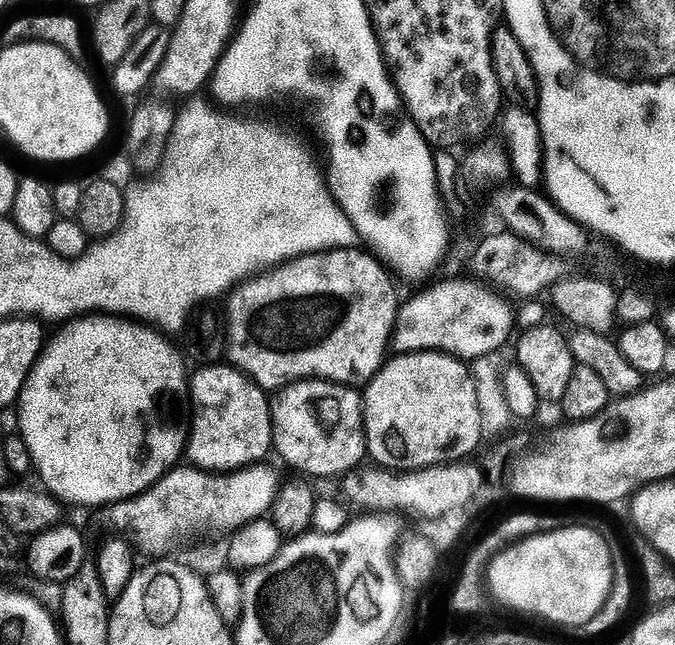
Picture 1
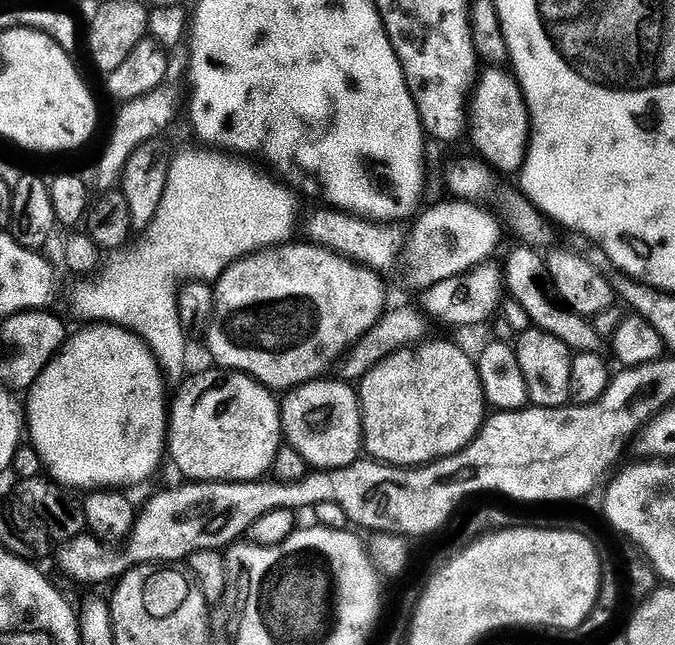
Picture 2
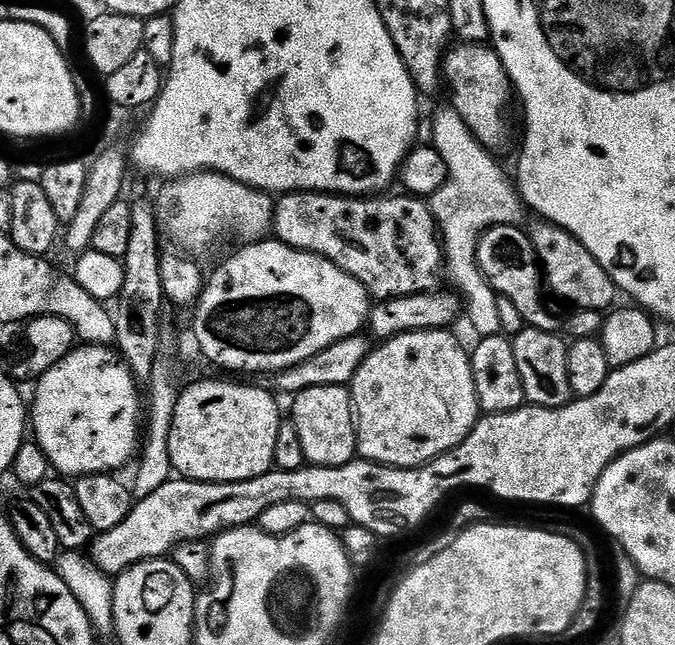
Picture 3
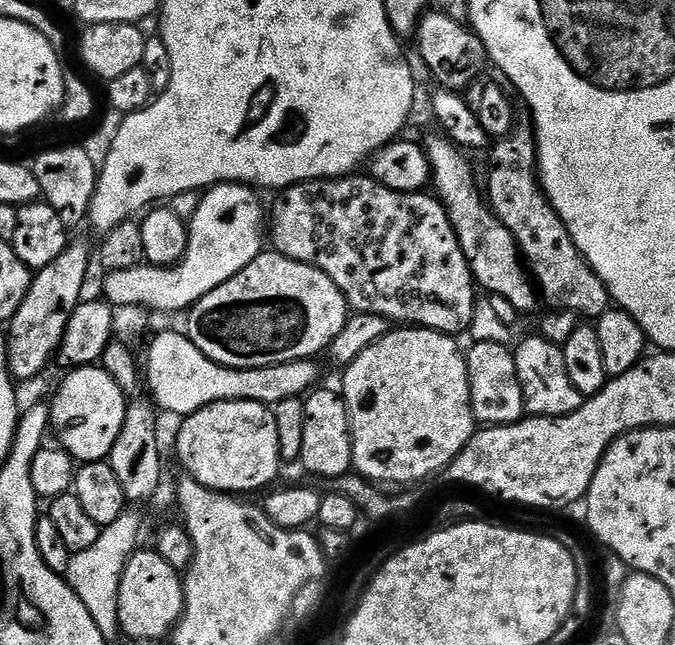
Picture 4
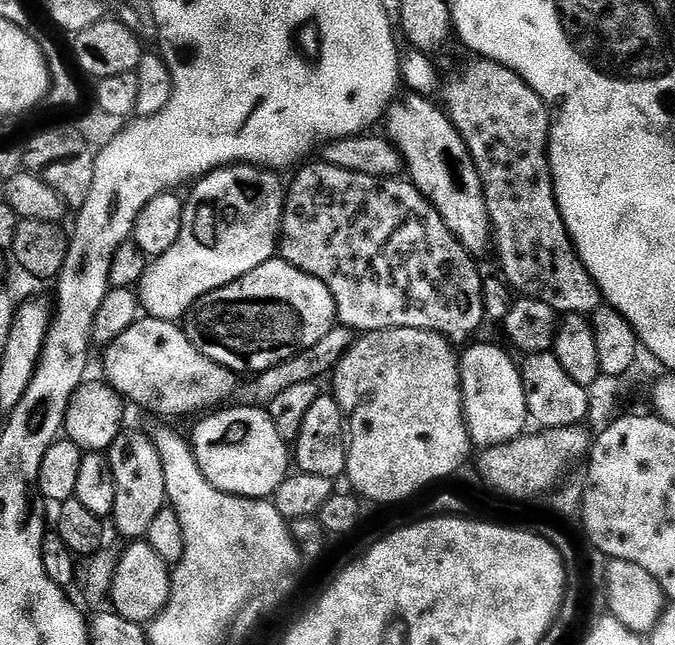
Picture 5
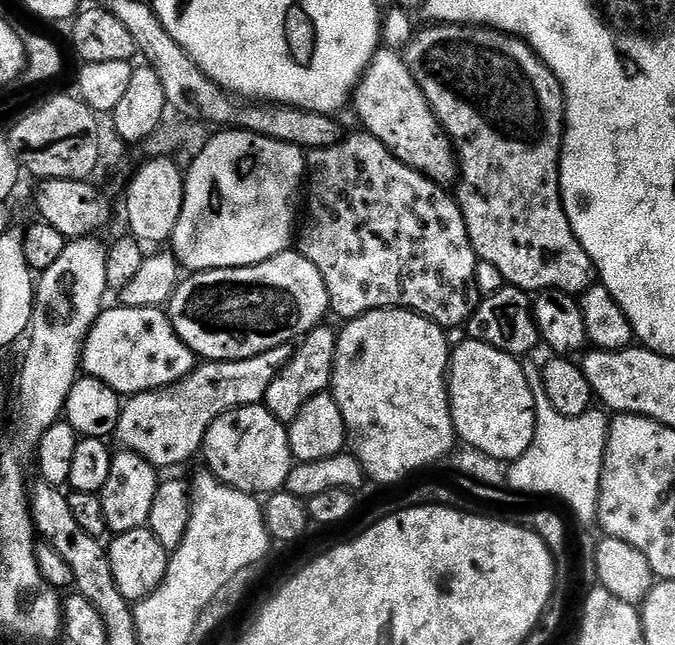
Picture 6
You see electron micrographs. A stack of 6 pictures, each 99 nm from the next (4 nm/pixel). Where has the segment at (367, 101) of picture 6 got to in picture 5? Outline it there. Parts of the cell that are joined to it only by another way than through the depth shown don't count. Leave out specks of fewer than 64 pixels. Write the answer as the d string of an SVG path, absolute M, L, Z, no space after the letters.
M408 94L406 96L405 100L397 99L386 113L387 139L403 156L403 163L406 165L407 175L410 174L408 176L411 182L436 207L438 214L454 234L454 238L458 238L458 242L473 258L480 258L487 248L489 251L493 247L494 237L492 223L484 201L482 178L478 174L476 163L472 161L472 155L466 142L460 137L459 130L452 124L445 111L439 107L436 109L427 95Z

